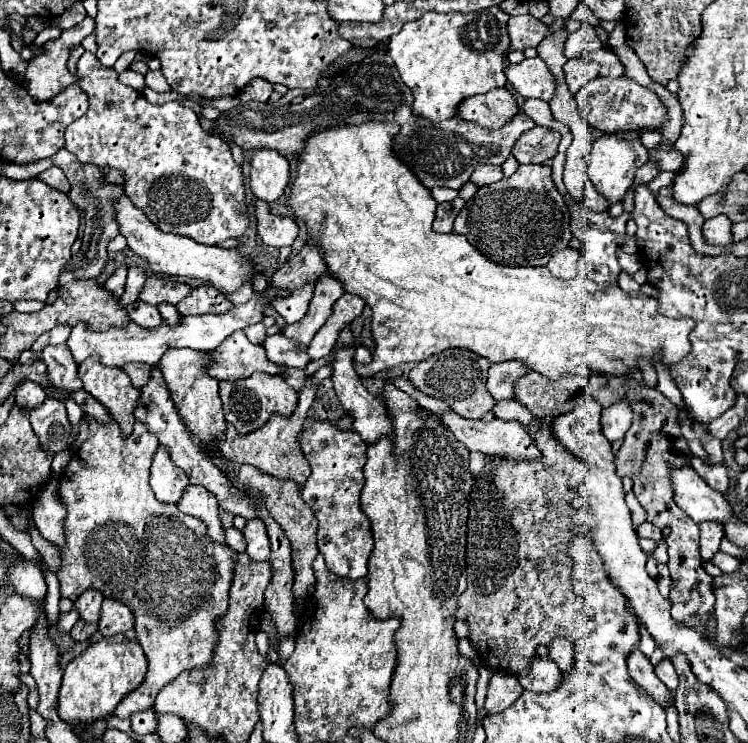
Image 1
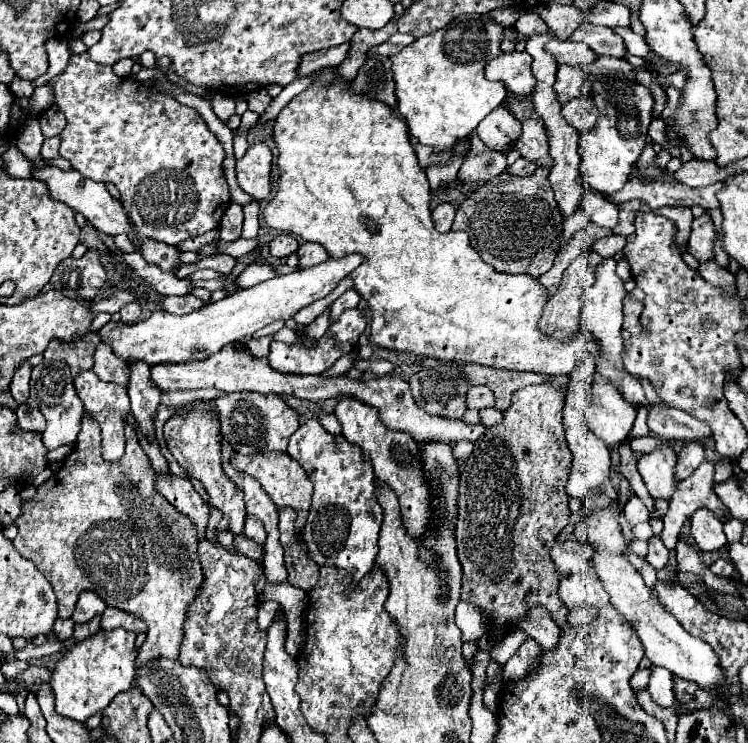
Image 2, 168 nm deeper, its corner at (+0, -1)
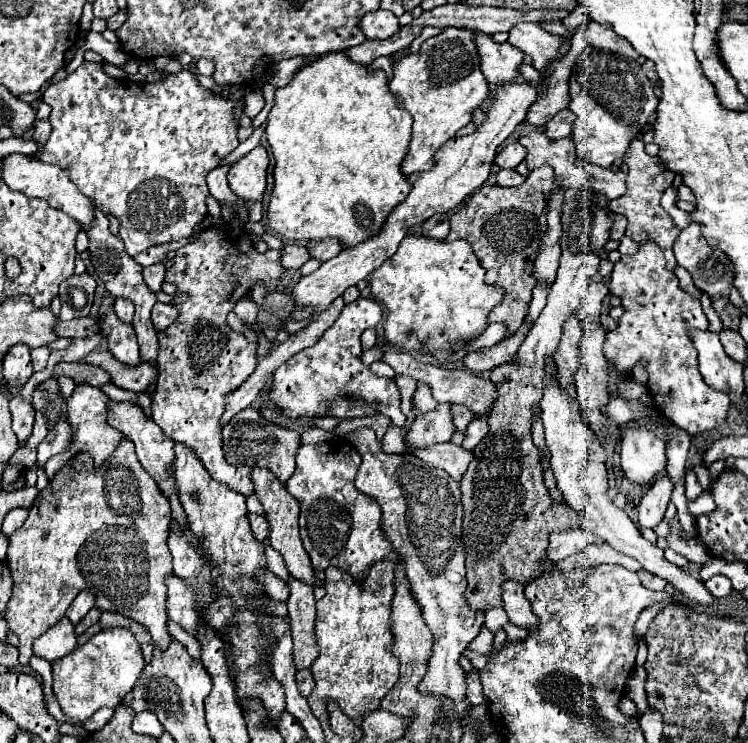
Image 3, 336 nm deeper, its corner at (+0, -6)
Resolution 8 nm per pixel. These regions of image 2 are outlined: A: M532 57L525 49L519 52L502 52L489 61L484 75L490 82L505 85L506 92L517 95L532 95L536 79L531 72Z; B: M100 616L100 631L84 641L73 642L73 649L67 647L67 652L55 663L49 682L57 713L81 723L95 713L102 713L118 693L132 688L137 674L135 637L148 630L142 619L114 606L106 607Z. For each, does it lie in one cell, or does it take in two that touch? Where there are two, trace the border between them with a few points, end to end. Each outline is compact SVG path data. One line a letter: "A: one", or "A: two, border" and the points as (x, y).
A: one
B: two, border (101, 629), (110, 630), (121, 627), (136, 634)

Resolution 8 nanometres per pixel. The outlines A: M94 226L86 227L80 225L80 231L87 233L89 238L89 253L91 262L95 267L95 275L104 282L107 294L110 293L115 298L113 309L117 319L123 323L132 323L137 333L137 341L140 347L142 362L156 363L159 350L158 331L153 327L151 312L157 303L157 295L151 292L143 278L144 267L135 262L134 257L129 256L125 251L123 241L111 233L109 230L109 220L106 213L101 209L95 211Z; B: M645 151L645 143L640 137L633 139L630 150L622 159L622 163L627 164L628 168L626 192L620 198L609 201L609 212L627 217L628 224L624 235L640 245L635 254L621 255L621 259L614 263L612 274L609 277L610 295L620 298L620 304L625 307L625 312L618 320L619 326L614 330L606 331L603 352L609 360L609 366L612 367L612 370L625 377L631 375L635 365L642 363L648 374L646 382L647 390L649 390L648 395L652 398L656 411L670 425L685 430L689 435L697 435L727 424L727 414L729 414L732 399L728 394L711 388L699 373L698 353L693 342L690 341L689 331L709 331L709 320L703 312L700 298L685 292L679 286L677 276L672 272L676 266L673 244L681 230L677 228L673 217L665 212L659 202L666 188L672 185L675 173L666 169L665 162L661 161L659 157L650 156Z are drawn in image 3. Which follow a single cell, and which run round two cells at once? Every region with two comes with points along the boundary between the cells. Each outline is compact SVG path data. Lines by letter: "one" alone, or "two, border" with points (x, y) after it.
A: two, border (115, 299), (117, 297), (124, 297), (132, 303), (134, 306), (132, 322)
B: two, border (639, 243), (647, 240), (653, 241), (662, 251), (665, 265), (671, 271)

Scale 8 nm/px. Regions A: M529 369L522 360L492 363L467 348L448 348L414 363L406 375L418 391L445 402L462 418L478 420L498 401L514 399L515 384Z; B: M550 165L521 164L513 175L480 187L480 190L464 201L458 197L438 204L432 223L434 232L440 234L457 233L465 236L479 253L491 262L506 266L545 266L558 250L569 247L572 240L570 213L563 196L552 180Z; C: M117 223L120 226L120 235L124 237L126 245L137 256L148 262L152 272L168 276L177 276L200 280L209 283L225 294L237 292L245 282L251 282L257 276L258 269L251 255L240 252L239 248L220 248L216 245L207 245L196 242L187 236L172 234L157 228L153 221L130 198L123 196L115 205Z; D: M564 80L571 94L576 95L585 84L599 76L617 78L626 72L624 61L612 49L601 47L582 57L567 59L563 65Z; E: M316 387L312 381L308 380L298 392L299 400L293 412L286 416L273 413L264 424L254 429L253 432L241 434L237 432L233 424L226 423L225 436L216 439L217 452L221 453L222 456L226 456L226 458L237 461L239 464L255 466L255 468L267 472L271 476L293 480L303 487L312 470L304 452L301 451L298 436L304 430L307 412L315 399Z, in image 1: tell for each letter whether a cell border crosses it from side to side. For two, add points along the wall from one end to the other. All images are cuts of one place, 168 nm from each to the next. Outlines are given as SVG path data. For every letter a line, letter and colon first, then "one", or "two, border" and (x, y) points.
A: two, border (492, 363), (487, 370), (485, 386), (498, 400)
B: two, border (465, 201), (453, 220), (454, 232)
C: one
D: two, border (582, 57), (593, 59), (599, 65), (599, 75)
E: one

